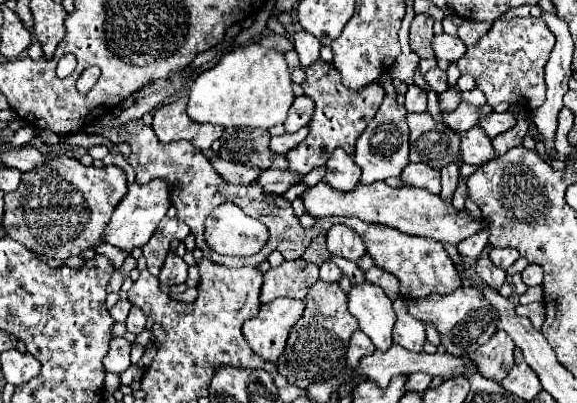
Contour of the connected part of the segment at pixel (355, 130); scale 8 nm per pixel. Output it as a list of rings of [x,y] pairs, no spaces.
[[[316,60],[308,68],[304,68],[304,72],[306,72],[306,80],[302,82],[304,94],[314,100],[316,108],[314,108],[312,120],[308,124],[308,128],[310,128],[308,136],[304,138],[304,142],[300,142],[296,148],[292,148],[286,154],[288,170],[296,172],[300,176],[306,176],[308,172],[312,172],[318,166],[324,166],[334,148],[344,148],[348,154],[352,154],[356,138],[364,132],[366,124],[374,118],[376,110],[380,108],[380,104],[384,100],[384,88],[376,82],[368,84],[366,88],[356,90],[356,92],[348,90],[342,84],[340,72],[332,64],[326,64],[324,60]]]

